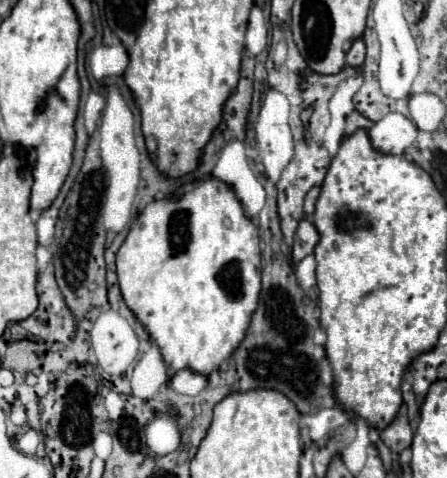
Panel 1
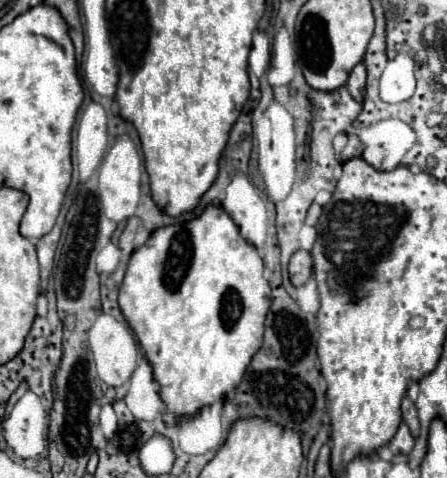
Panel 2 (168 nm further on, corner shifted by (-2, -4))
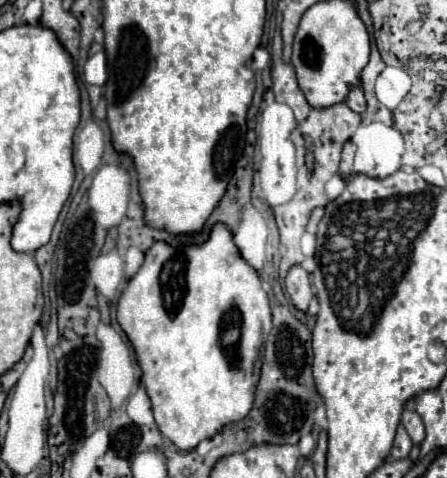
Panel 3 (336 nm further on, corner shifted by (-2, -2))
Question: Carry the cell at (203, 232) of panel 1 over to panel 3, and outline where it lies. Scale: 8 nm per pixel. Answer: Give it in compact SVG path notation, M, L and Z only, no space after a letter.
M220 222L212 226L210 236L206 242L202 244L190 244L190 246L180 246L174 248L166 242L154 242L154 246L146 252L144 256L144 264L140 266L140 270L128 280L126 290L122 292L120 300L118 300L118 322L122 326L122 330L128 334L134 350L136 350L136 358L138 364L142 368L142 384L146 386L146 392L150 396L152 402L152 410L154 410L154 418L156 424L160 428L160 432L182 452L192 450L194 446L198 446L200 440L204 438L212 438L222 426L232 424L236 420L242 420L254 402L254 390L256 390L256 374L254 374L254 364L256 358L262 350L262 344L272 328L272 308L270 308L270 300L268 294L262 288L262 280L258 276L258 272L240 256L234 240L232 240L232 232L228 230L228 226L222 226Z

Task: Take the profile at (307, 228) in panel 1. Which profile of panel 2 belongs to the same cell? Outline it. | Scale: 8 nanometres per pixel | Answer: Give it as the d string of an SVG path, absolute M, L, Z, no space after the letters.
M296 252L292 258L290 258L290 282L294 286L302 286L306 284L306 280L310 278L312 274L312 256L308 252Z

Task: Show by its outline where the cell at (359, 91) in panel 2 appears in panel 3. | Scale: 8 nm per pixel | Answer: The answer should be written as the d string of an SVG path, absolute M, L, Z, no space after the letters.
M354 86L352 90L350 90L350 94L346 96L346 104L354 110L354 112L364 112L366 110L366 100L364 100L364 90L362 90L362 86Z

